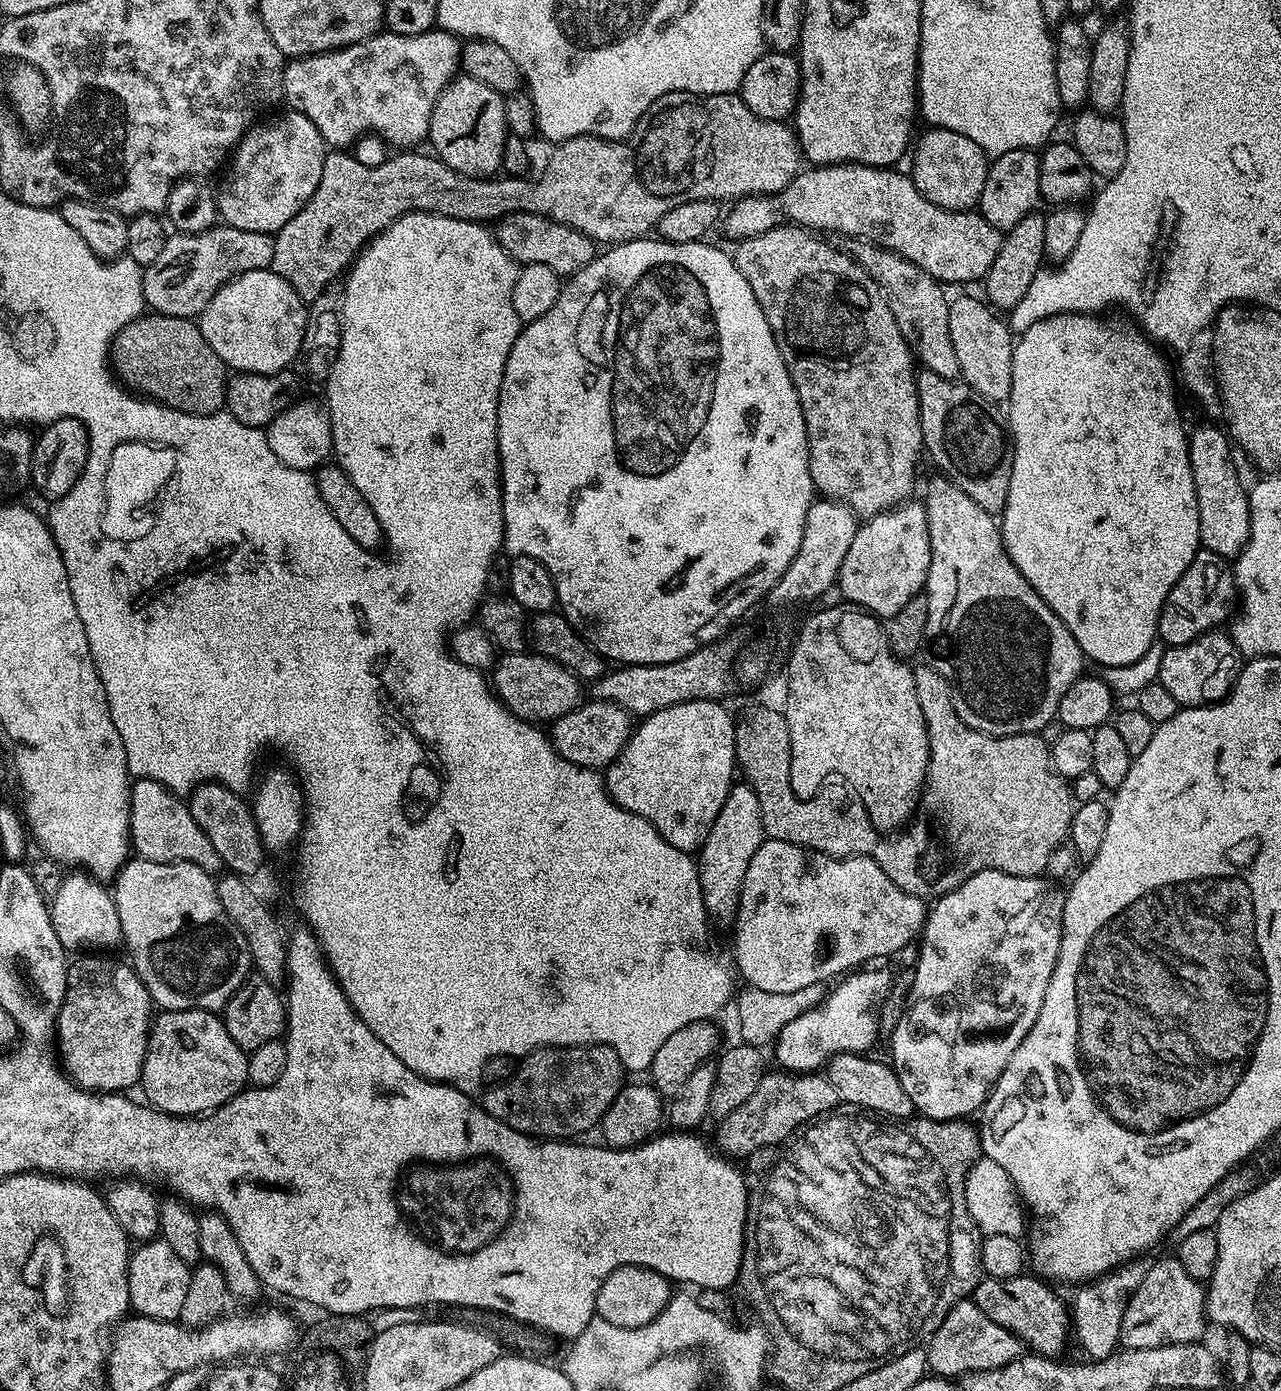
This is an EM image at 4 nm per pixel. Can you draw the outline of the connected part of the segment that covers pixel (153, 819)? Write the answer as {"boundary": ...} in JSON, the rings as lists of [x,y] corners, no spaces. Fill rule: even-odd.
{"boundary":[[[137,779],[131,785],[131,789],[128,834],[131,847],[139,859],[150,862],[190,862],[194,866],[213,874],[221,871],[222,865],[214,850],[214,845],[210,843],[210,838],[206,838],[206,834],[202,834],[202,826],[198,826],[198,822],[194,822],[187,803],[177,793],[169,792],[168,787],[164,784],[142,779]]]}

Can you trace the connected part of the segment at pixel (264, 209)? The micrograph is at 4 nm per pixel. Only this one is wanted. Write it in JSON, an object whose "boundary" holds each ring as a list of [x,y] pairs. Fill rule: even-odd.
{"boundary":[[[300,112],[285,113],[269,124],[253,124],[234,149],[230,160],[232,176],[226,177],[214,192],[219,219],[229,228],[269,234],[280,232],[310,202],[310,194],[318,190],[326,155],[322,134]]]}

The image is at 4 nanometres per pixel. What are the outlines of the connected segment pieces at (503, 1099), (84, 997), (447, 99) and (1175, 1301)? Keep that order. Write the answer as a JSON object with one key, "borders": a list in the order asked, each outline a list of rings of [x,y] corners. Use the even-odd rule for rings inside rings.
{"borders":[[[[581,1044],[574,1048],[537,1048],[515,1065],[509,1080],[491,1085],[483,1093],[482,1107],[494,1118],[506,1122],[519,1132],[537,1138],[580,1138],[583,1132],[597,1127],[606,1114],[610,1102],[626,1083],[626,1069],[618,1054],[605,1044]]],[[[80,954],[69,963],[68,985],[60,1013],[56,1015],[58,1059],[77,1088],[89,1092],[120,1094],[140,1083],[142,1062],[146,1058],[148,1030],[154,1019],[152,996],[131,963],[115,960],[112,954]]],[[[460,74],[442,90],[442,94],[430,114],[430,126],[426,140],[427,143],[432,143],[431,151],[439,156],[442,162],[446,162],[446,166],[450,166],[467,176],[492,178],[501,171],[504,162],[504,143],[508,135],[510,133],[506,122],[504,96],[490,90],[490,86],[485,86],[483,82],[478,82],[478,78]]],[[[1168,1254],[1165,1260],[1151,1261],[1148,1273],[1142,1278],[1142,1286],[1132,1292],[1126,1306],[1126,1314],[1122,1314],[1122,1330],[1120,1331],[1120,1348],[1153,1348],[1163,1344],[1194,1344],[1201,1339],[1206,1325],[1206,1288],[1201,1281],[1190,1278],[1186,1274],[1182,1262],[1175,1255]]]]}

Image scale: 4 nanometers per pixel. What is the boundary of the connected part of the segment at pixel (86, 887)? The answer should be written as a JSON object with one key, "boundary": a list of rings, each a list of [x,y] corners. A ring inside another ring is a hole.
{"boundary":[[[74,870],[60,884],[54,898],[51,897],[49,912],[51,924],[58,940],[67,951],[110,950],[123,941],[121,923],[111,891],[95,877],[85,871]],[[80,948],[80,949],[78,949]]]}

